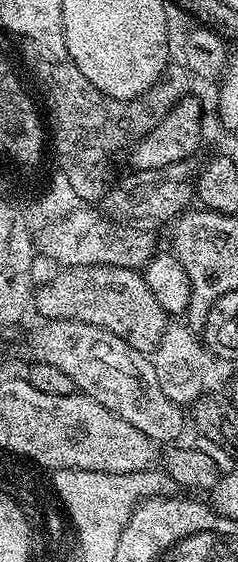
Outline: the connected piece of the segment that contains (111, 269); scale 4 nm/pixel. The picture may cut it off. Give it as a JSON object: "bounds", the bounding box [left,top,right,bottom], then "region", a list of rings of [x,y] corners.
{"bounds":[31,265,169,355],"region":[[[72,265],[58,268],[55,279],[36,286],[31,305],[35,313],[37,309],[38,315],[45,321],[75,321],[103,327],[146,355],[157,349],[162,341],[163,331],[169,324],[169,315],[148,290],[144,276],[136,269],[114,265]]]}

